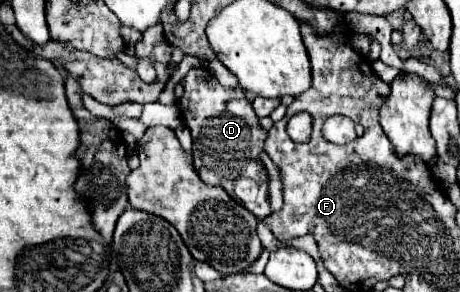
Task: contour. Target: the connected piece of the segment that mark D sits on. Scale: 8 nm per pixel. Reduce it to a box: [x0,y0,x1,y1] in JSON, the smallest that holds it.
[178,69,272,217]

